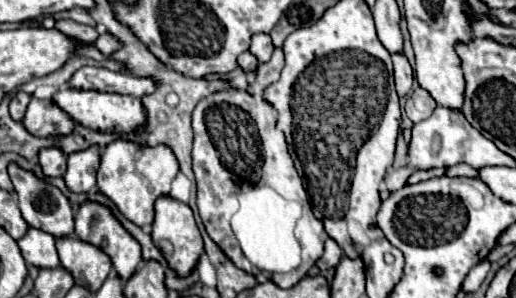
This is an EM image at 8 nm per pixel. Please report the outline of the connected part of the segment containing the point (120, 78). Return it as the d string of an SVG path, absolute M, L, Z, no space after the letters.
M83 66L71 78L71 86L79 90L99 90L99 92L117 92L129 96L143 96L153 92L155 84L149 78L137 78L125 72L113 72L97 66Z

